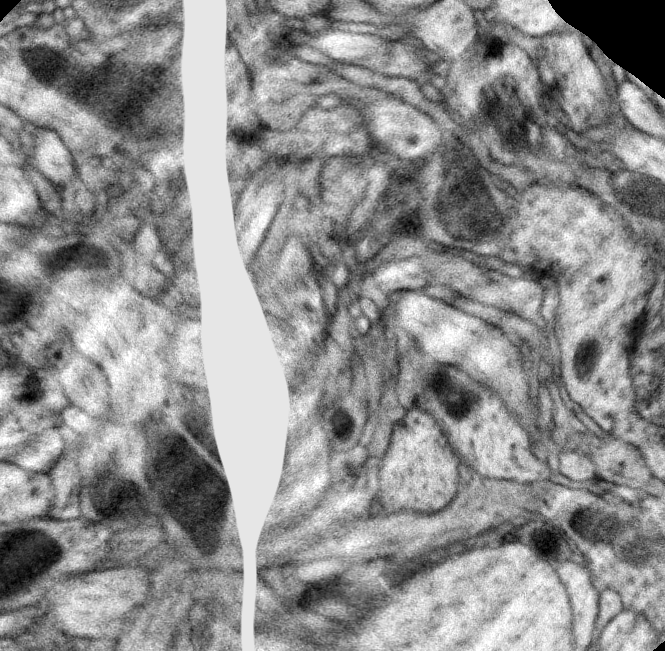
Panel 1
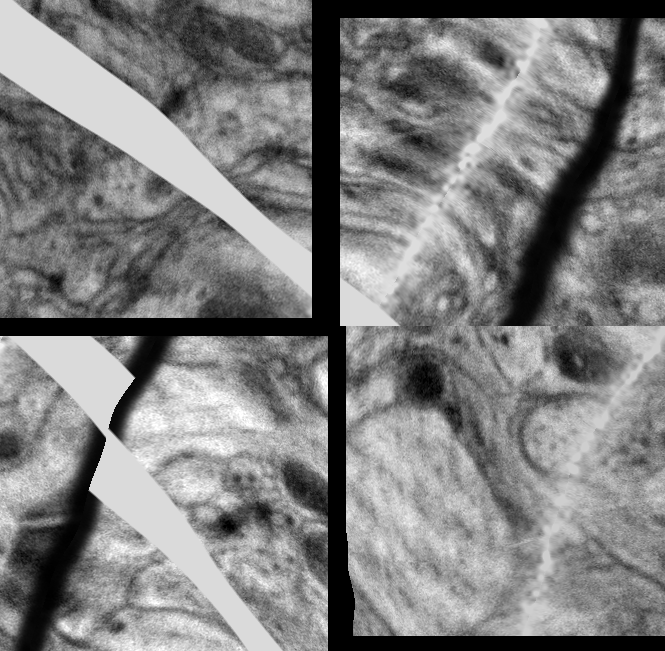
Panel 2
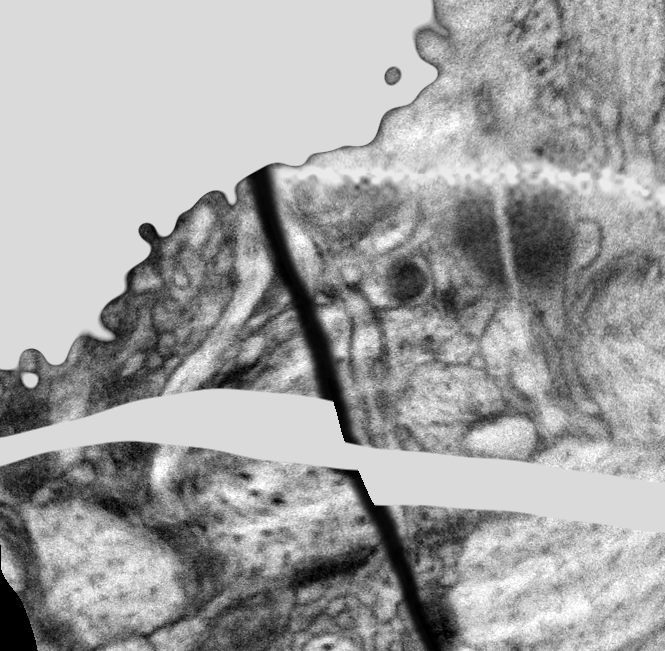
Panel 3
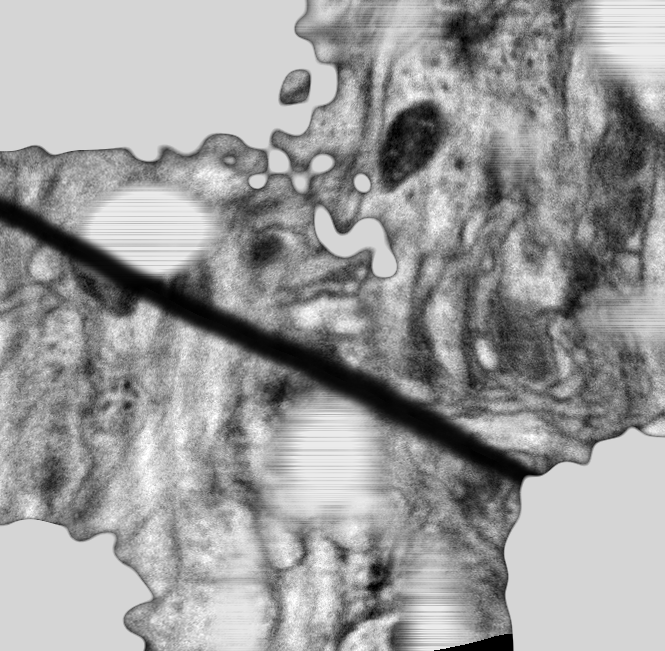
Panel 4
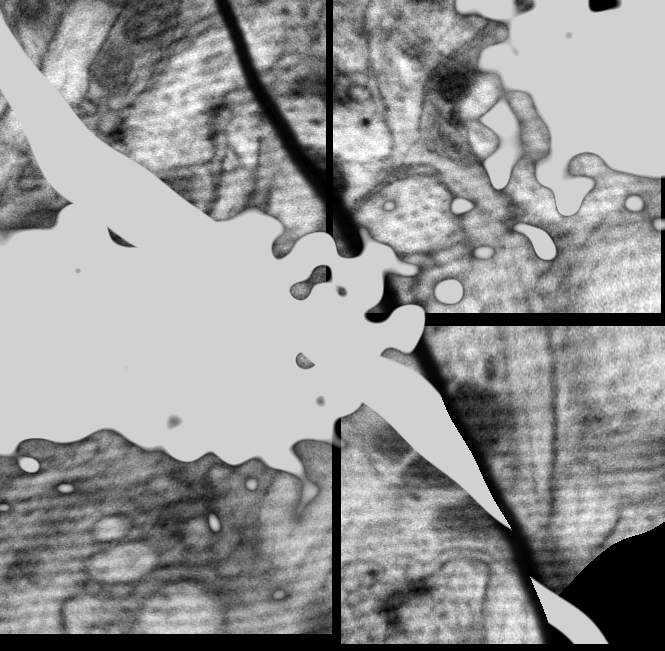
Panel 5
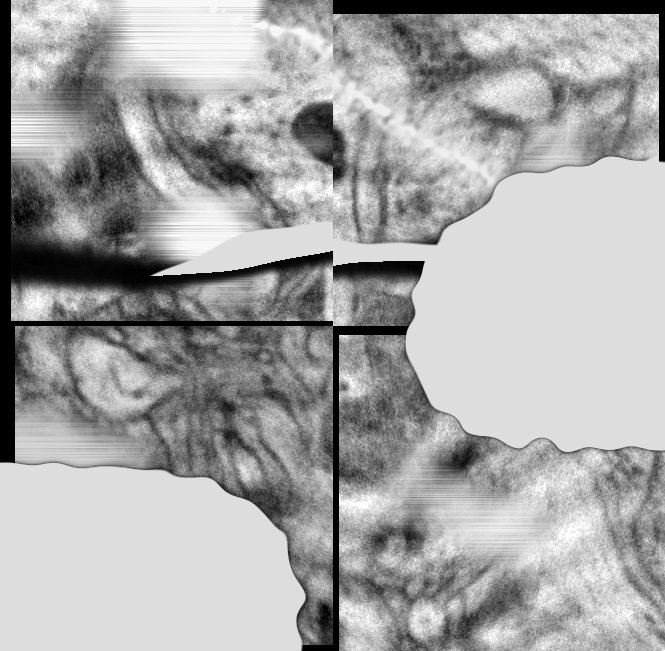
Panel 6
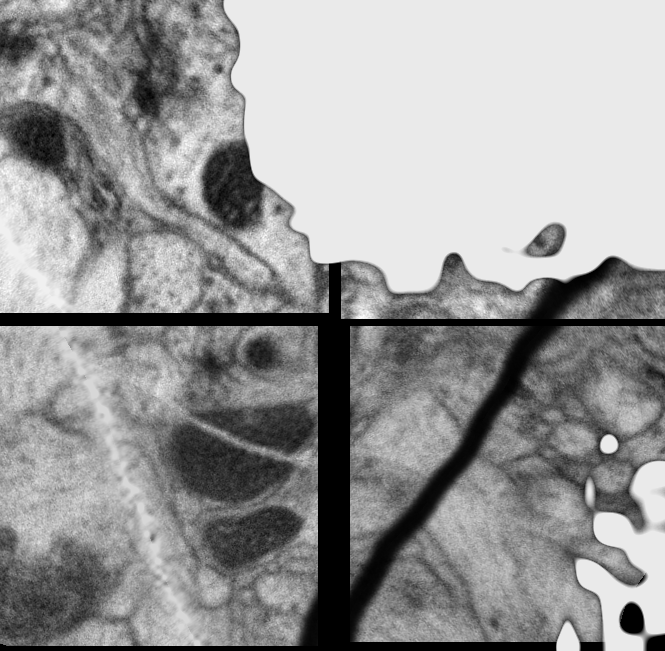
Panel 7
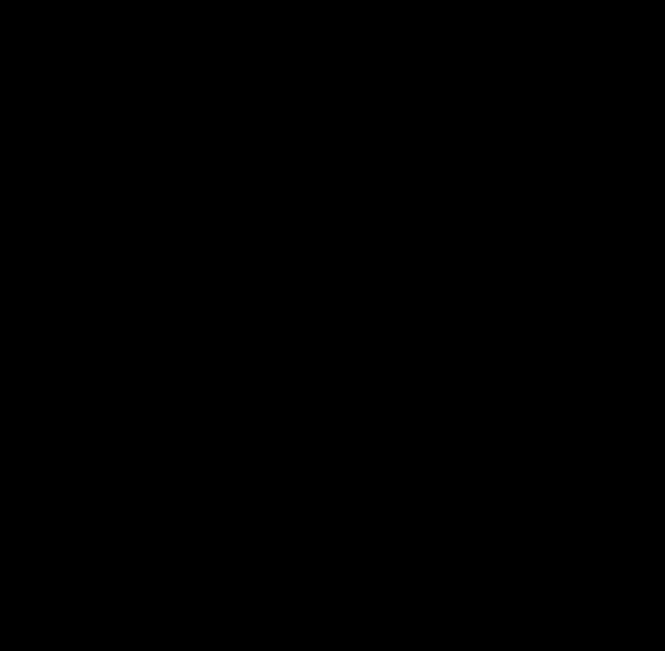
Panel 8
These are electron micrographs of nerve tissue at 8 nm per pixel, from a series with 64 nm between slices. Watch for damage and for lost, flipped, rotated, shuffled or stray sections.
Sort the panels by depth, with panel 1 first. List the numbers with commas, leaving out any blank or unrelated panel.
1, 2, 5, 4, 7, 6, 3

